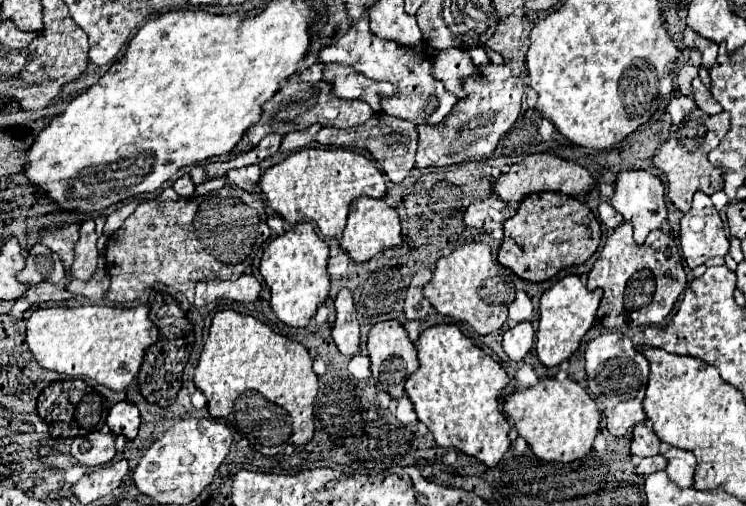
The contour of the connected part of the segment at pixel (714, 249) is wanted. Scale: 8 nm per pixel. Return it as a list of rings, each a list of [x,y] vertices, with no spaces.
[[[702,191],[694,195],[692,209],[684,213],[680,225],[680,249],[690,269],[728,253],[730,243],[724,233],[724,223],[710,197]]]

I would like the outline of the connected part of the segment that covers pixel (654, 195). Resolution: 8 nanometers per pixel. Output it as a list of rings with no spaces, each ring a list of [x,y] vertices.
[[[620,171],[616,181],[616,193],[610,199],[610,205],[624,217],[624,221],[634,227],[634,241],[642,245],[650,231],[656,231],[666,221],[666,197],[664,185],[658,177],[648,171]]]

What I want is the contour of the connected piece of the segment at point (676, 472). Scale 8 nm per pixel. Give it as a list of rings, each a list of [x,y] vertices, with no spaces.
[[[668,447],[662,455],[668,459],[668,467],[666,467],[668,477],[680,487],[692,487],[694,469],[696,469],[694,455],[690,451],[676,449],[676,447]]]

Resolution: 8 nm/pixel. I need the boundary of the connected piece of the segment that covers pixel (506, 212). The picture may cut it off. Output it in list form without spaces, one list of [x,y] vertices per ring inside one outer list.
[[[490,195],[488,199],[476,199],[466,209],[464,223],[466,223],[466,227],[482,229],[486,219],[492,219],[496,223],[504,223],[506,219],[516,215],[516,211],[518,211],[518,203],[506,203],[506,201],[498,199],[496,195]]]

